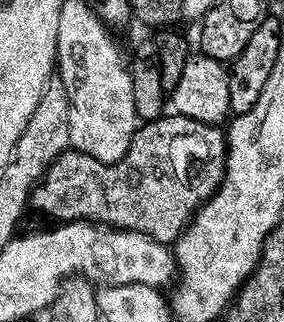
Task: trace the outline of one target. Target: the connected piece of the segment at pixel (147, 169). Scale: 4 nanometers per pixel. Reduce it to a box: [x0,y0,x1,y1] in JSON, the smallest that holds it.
[31,112,228,244]

